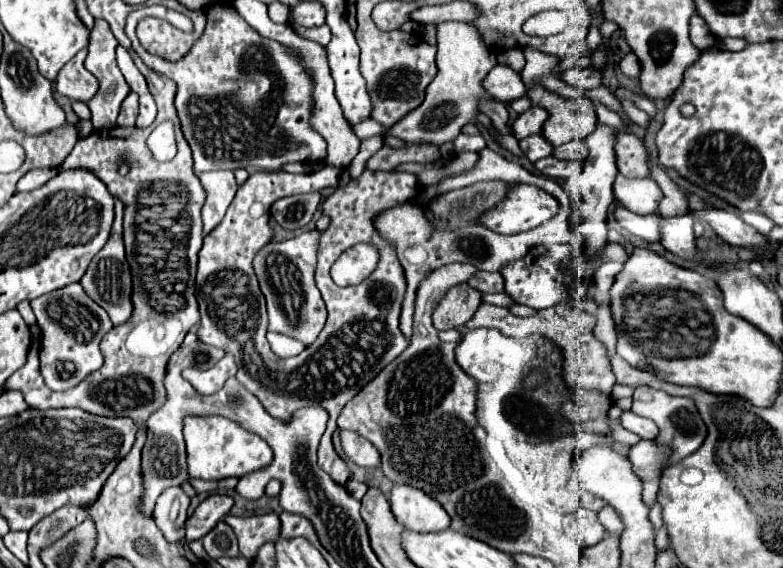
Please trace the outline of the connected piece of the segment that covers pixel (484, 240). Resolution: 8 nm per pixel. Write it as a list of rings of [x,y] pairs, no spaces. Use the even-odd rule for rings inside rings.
[[[397,206],[397,208],[389,208],[385,212],[379,212],[373,218],[373,224],[377,228],[377,234],[383,240],[395,244],[397,258],[399,258],[403,270],[405,270],[407,292],[405,292],[405,300],[403,300],[403,308],[401,308],[401,320],[399,320],[399,328],[401,328],[405,338],[411,338],[411,316],[413,316],[415,290],[417,290],[419,282],[429,272],[445,266],[445,264],[453,264],[453,262],[469,262],[477,270],[497,272],[497,270],[501,270],[501,266],[505,262],[513,262],[513,260],[525,256],[525,252],[533,244],[569,242],[569,238],[571,238],[571,242],[581,242],[581,238],[577,238],[573,232],[569,234],[569,216],[565,212],[559,212],[549,222],[545,222],[545,224],[533,228],[533,230],[519,232],[519,234],[513,234],[513,236],[497,234],[497,232],[485,228],[485,226],[479,226],[479,224],[465,226],[465,228],[455,228],[455,230],[439,230],[429,220],[425,220],[423,210],[417,208],[417,206]]]

